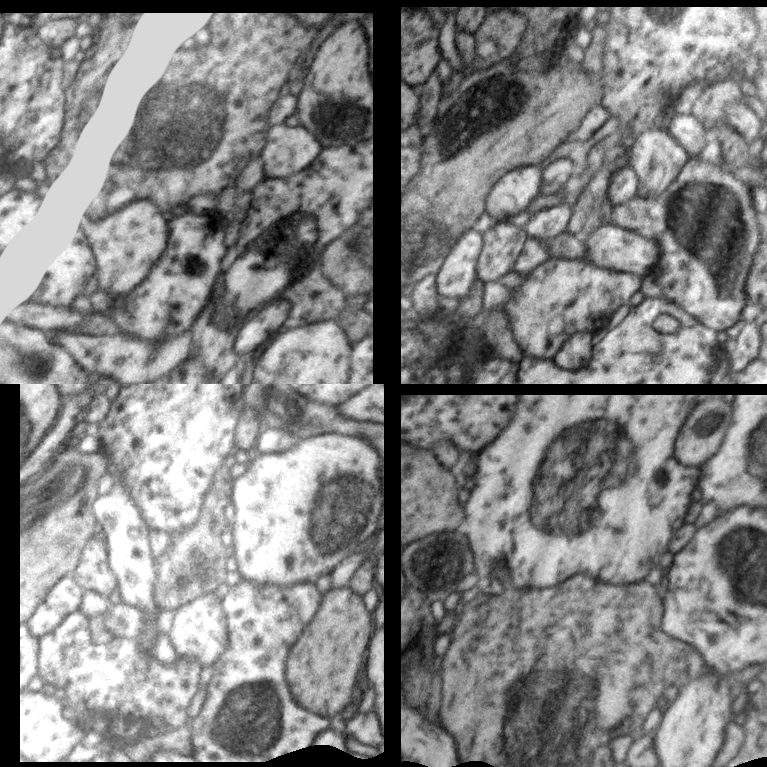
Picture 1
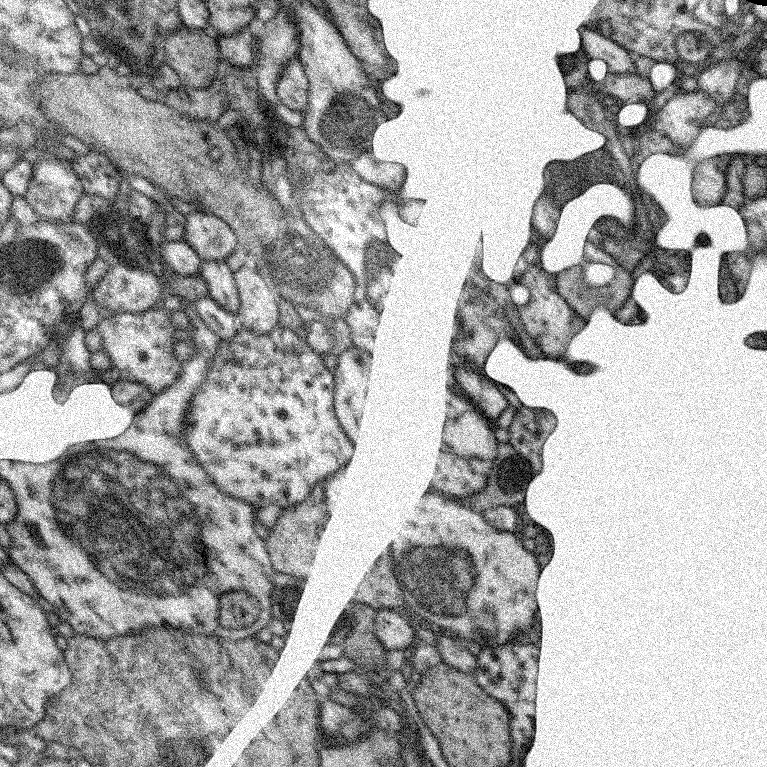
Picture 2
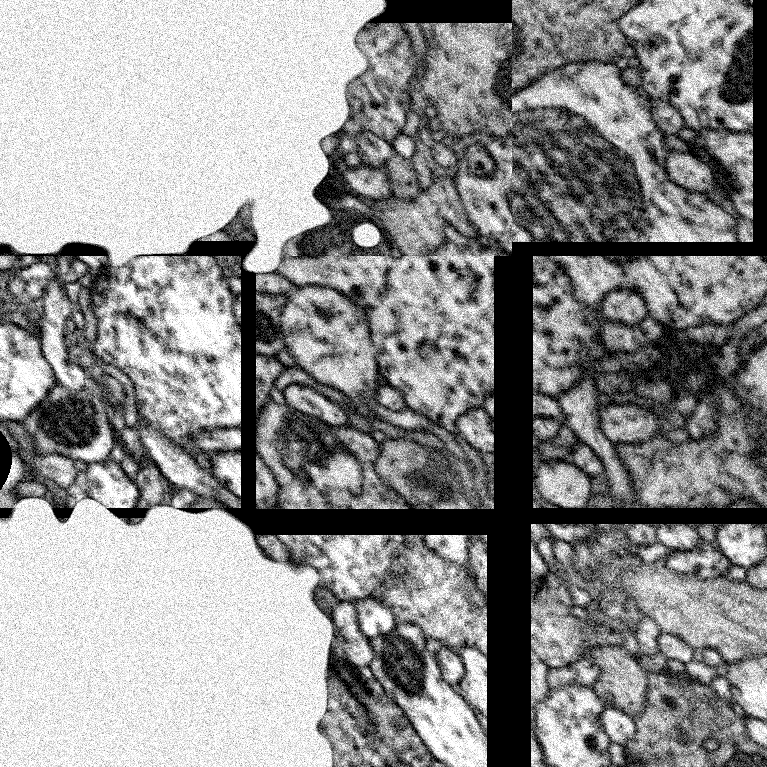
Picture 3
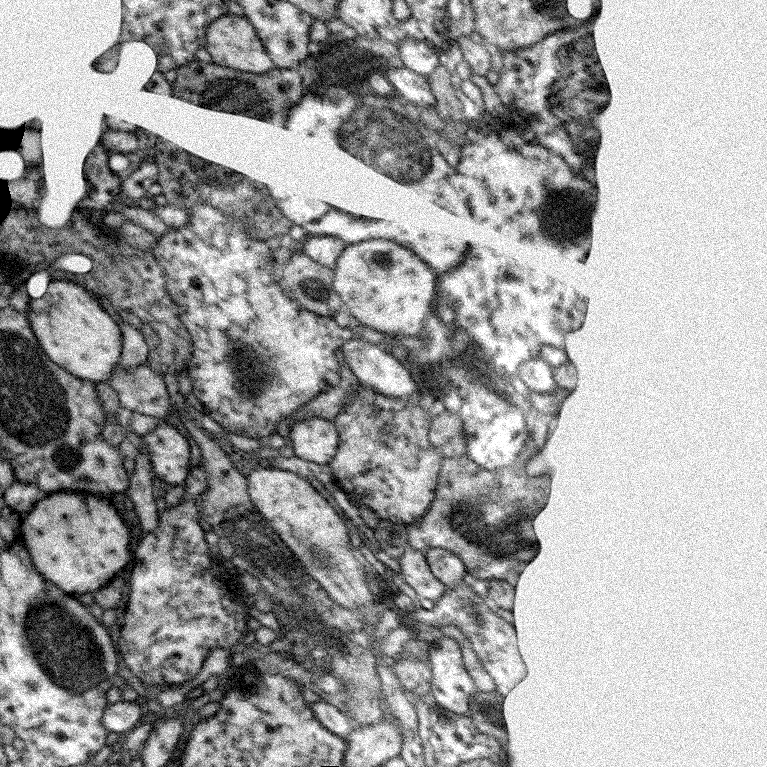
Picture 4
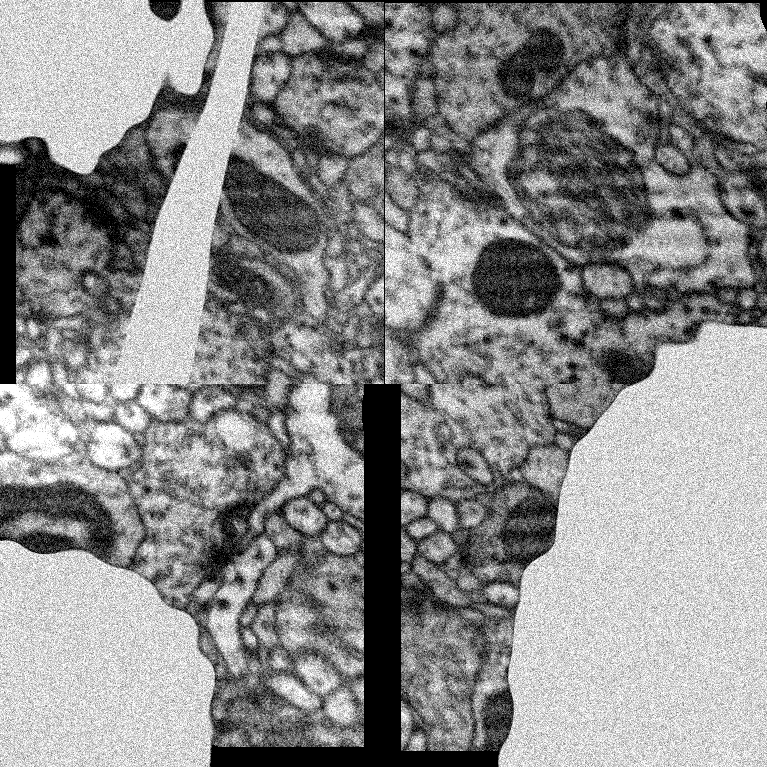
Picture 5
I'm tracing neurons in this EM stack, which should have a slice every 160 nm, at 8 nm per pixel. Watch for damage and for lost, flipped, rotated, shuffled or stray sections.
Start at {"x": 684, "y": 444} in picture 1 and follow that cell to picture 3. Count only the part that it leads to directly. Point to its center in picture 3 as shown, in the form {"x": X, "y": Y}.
{"x": 683, "y": 170}

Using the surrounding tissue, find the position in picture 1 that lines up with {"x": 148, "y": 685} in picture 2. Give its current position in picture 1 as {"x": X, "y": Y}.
{"x": 584, "y": 636}

